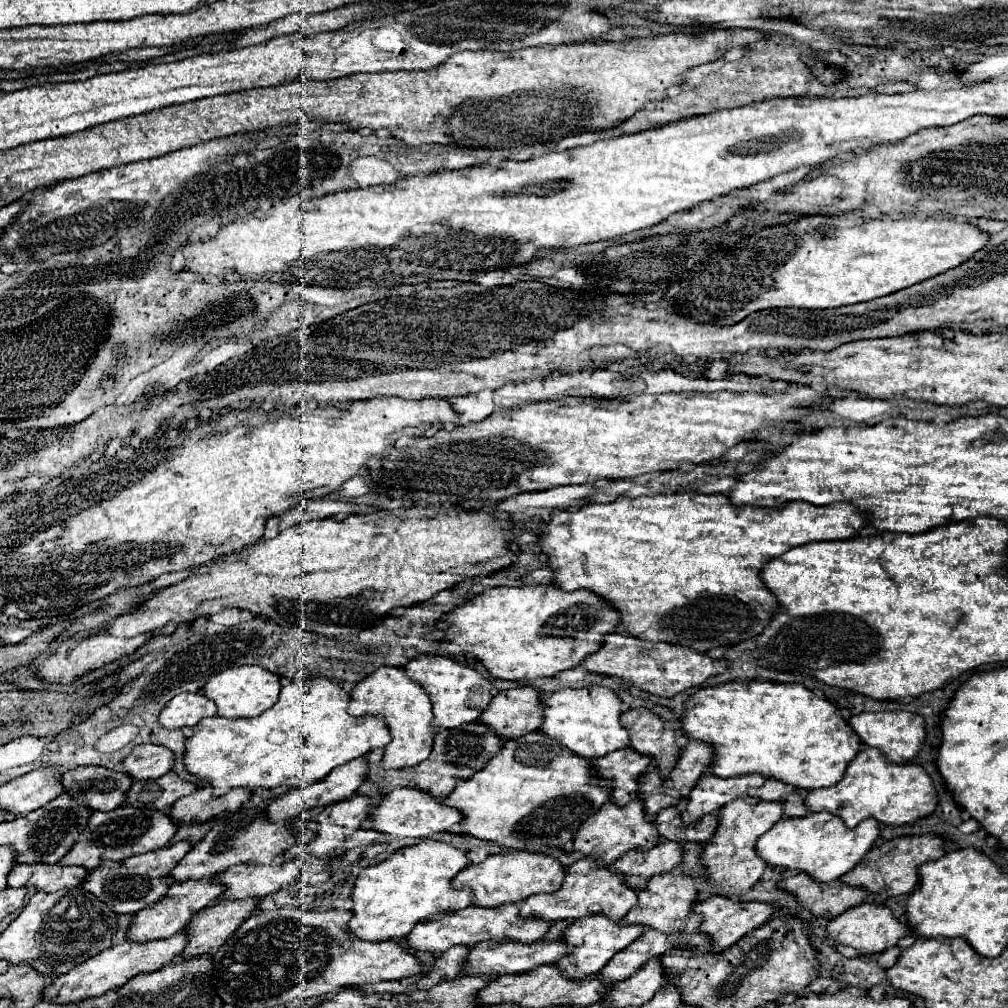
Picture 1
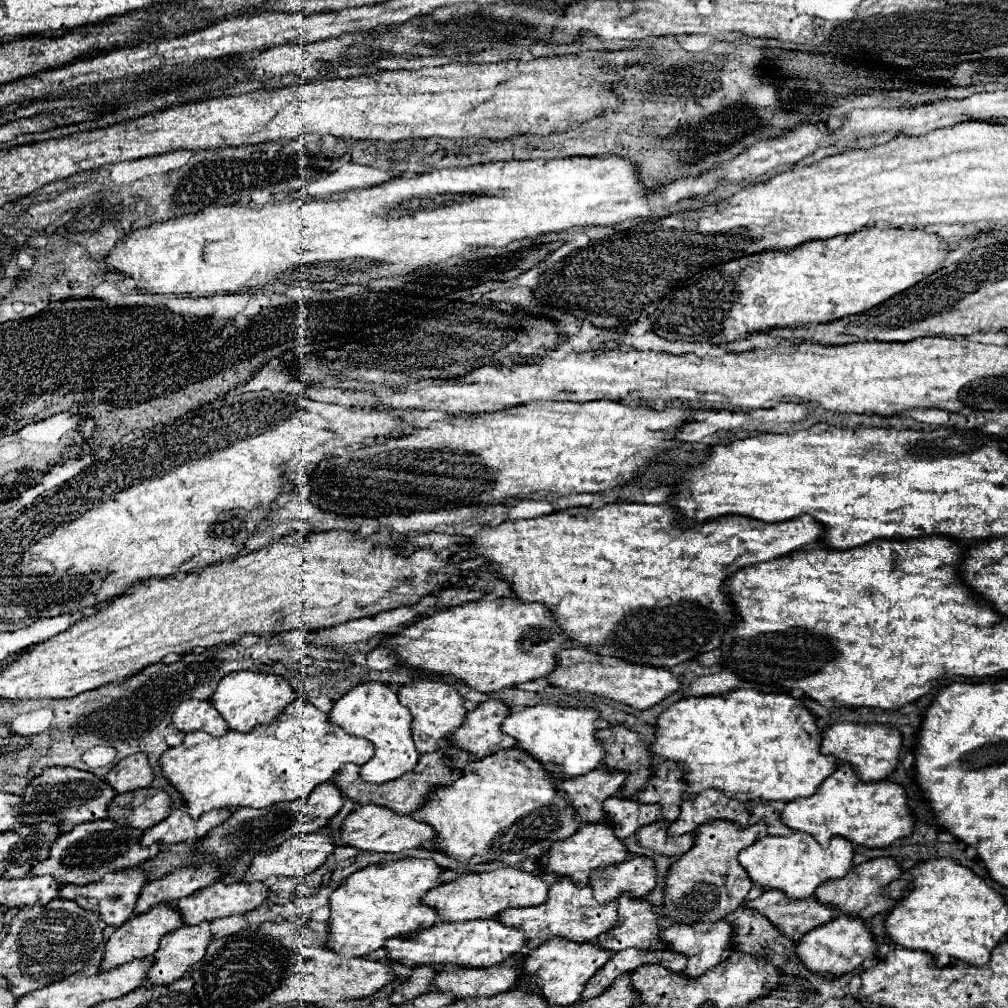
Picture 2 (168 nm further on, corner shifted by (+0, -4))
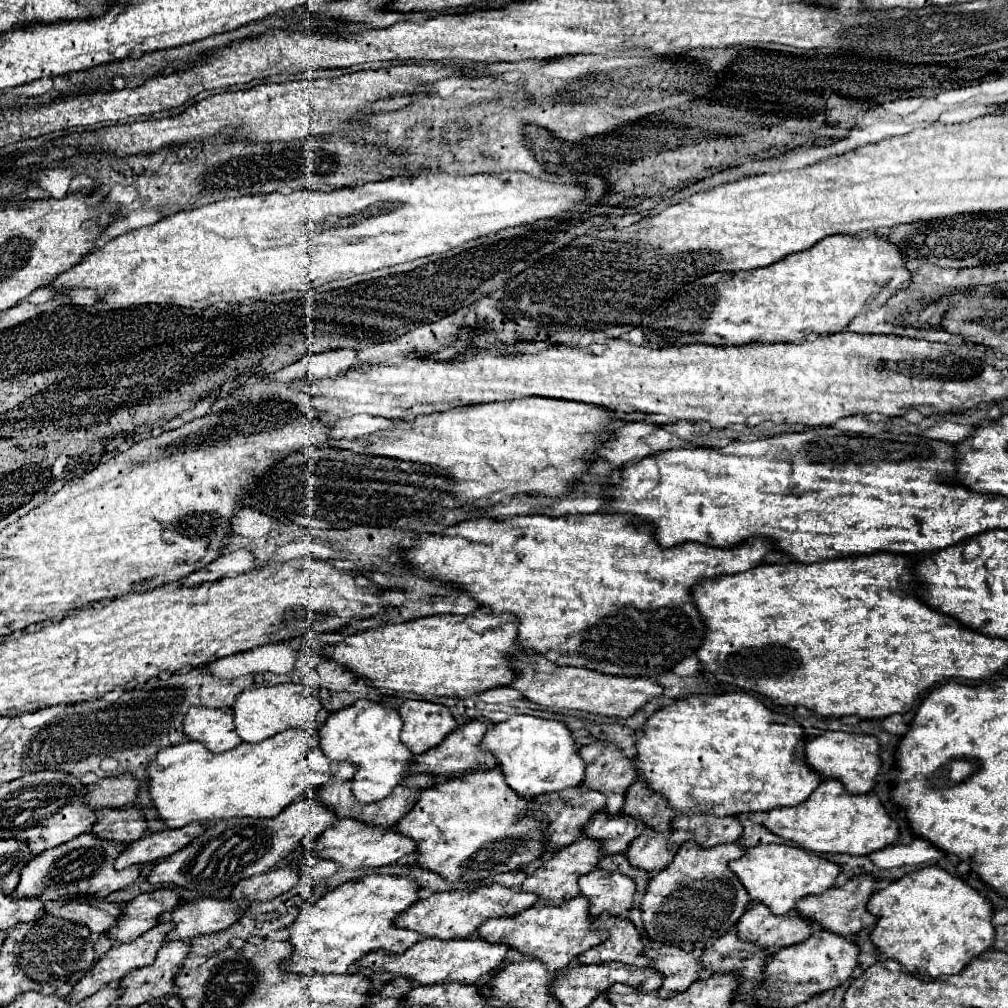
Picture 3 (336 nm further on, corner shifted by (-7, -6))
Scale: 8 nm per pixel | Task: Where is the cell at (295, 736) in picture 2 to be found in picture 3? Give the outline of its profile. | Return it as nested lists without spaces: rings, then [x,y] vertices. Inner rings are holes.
[[[286,729],[274,737],[268,737],[260,743],[240,743],[238,747],[212,753],[200,741],[186,741],[168,749],[162,749],[148,767],[150,775],[150,797],[160,813],[160,819],[166,821],[166,827],[184,827],[188,823],[208,823],[212,819],[230,819],[230,817],[276,817],[290,803],[308,791],[318,791],[328,781],[346,781],[356,773],[354,763],[330,761],[320,749],[318,731],[308,729]]]

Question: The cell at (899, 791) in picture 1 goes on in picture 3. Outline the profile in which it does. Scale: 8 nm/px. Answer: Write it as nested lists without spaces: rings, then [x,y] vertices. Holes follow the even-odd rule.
[[[824,779],[816,793],[812,793],[804,803],[796,807],[778,807],[772,809],[764,825],[804,849],[816,853],[848,853],[848,855],[870,855],[892,845],[898,835],[898,823],[888,815],[880,797],[874,793],[854,795],[848,793],[842,781]]]

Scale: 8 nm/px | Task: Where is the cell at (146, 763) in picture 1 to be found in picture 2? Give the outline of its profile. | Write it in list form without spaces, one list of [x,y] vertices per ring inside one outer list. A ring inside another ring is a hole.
[[[135,753],[121,759],[107,775],[105,781],[115,789],[115,793],[127,793],[141,787],[149,787],[153,781],[153,771],[149,767],[147,755]]]

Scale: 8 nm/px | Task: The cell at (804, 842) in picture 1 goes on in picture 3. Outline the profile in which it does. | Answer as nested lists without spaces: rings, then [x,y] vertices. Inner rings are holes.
[[[756,845],[750,847],[740,859],[730,861],[730,869],[738,875],[748,895],[754,901],[762,901],[772,913],[786,915],[806,895],[818,895],[830,889],[840,875],[840,865],[794,845]]]

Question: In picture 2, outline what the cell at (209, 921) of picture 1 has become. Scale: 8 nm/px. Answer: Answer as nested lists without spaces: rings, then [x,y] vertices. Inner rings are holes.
[[[211,923],[183,925],[167,933],[153,955],[153,965],[147,971],[145,985],[169,985],[173,979],[185,977],[191,965],[203,959],[205,949],[213,939],[209,927]]]

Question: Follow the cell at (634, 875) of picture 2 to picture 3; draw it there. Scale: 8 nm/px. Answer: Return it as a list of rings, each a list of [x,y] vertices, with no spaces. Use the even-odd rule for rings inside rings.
[[[596,869],[584,877],[580,877],[582,895],[590,899],[590,915],[598,917],[608,911],[612,915],[622,915],[632,909],[636,883],[628,875],[618,871]]]

